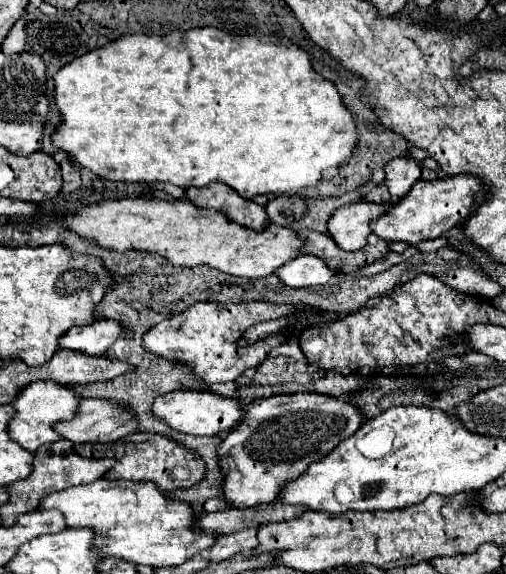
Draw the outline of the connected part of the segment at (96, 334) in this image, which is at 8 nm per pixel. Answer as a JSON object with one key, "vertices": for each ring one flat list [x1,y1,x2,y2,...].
{"vertices":[[97,319,91,325,71,327,67,335,61,335,59,347,83,351,85,355,103,355,105,349,109,349,117,341,117,337,121,337,121,333,123,329,117,321]]}

